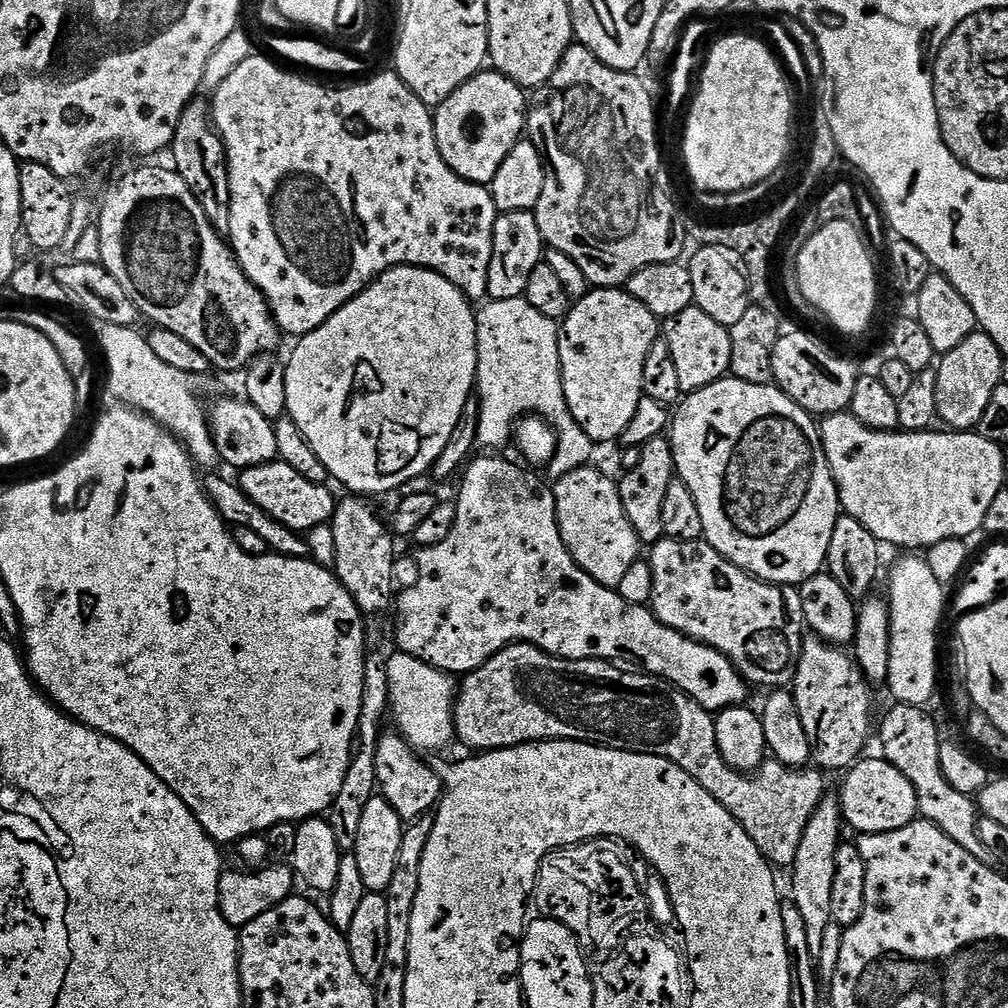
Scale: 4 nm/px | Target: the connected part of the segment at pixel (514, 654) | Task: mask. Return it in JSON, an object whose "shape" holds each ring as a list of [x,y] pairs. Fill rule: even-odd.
{"shape":[[[509,644],[498,653],[498,658],[489,658],[481,668],[475,668],[459,681],[458,691],[454,696],[452,721],[456,727],[455,739],[461,740],[468,750],[480,752],[495,752],[498,748],[516,748],[519,744],[534,744],[545,740],[566,740],[566,728],[558,724],[552,716],[548,716],[538,706],[524,700],[518,690],[518,672],[526,666],[542,666],[552,670],[566,670],[588,674],[596,678],[620,680],[630,686],[638,686],[636,670],[629,670],[626,675],[614,670],[614,662],[610,660],[563,660],[558,662],[558,656],[546,658],[546,652],[532,644]]]}

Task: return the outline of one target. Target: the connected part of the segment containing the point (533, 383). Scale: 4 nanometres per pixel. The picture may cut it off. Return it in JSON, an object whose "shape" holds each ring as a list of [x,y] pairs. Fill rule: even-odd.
{"shape":[[[523,298],[519,300],[489,299],[484,309],[476,312],[476,382],[475,395],[480,395],[480,417],[476,420],[476,440],[484,450],[504,450],[514,436],[517,423],[531,415],[552,425],[558,443],[546,472],[553,478],[570,474],[576,468],[584,468],[593,459],[594,441],[578,426],[570,414],[564,397],[564,383],[560,373],[560,333],[557,321],[546,318]]]}

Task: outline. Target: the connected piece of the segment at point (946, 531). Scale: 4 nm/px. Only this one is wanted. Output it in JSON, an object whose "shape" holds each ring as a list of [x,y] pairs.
{"shape":[[[847,411],[823,417],[819,425],[824,453],[840,492],[840,506],[853,516],[881,545],[894,544],[904,550],[927,550],[938,542],[972,538],[984,527],[984,519],[1004,484],[1004,454],[1001,445],[982,438],[979,431],[879,432],[867,428],[858,417]]]}

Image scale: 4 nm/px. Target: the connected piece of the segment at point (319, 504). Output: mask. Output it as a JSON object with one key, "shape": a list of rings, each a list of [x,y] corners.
{"shape":[[[279,462],[243,469],[239,473],[238,483],[248,497],[254,501],[270,518],[282,526],[301,534],[308,534],[311,528],[319,524],[327,525],[335,514],[337,497],[332,497],[331,487],[309,482],[302,478],[298,470]]]}

